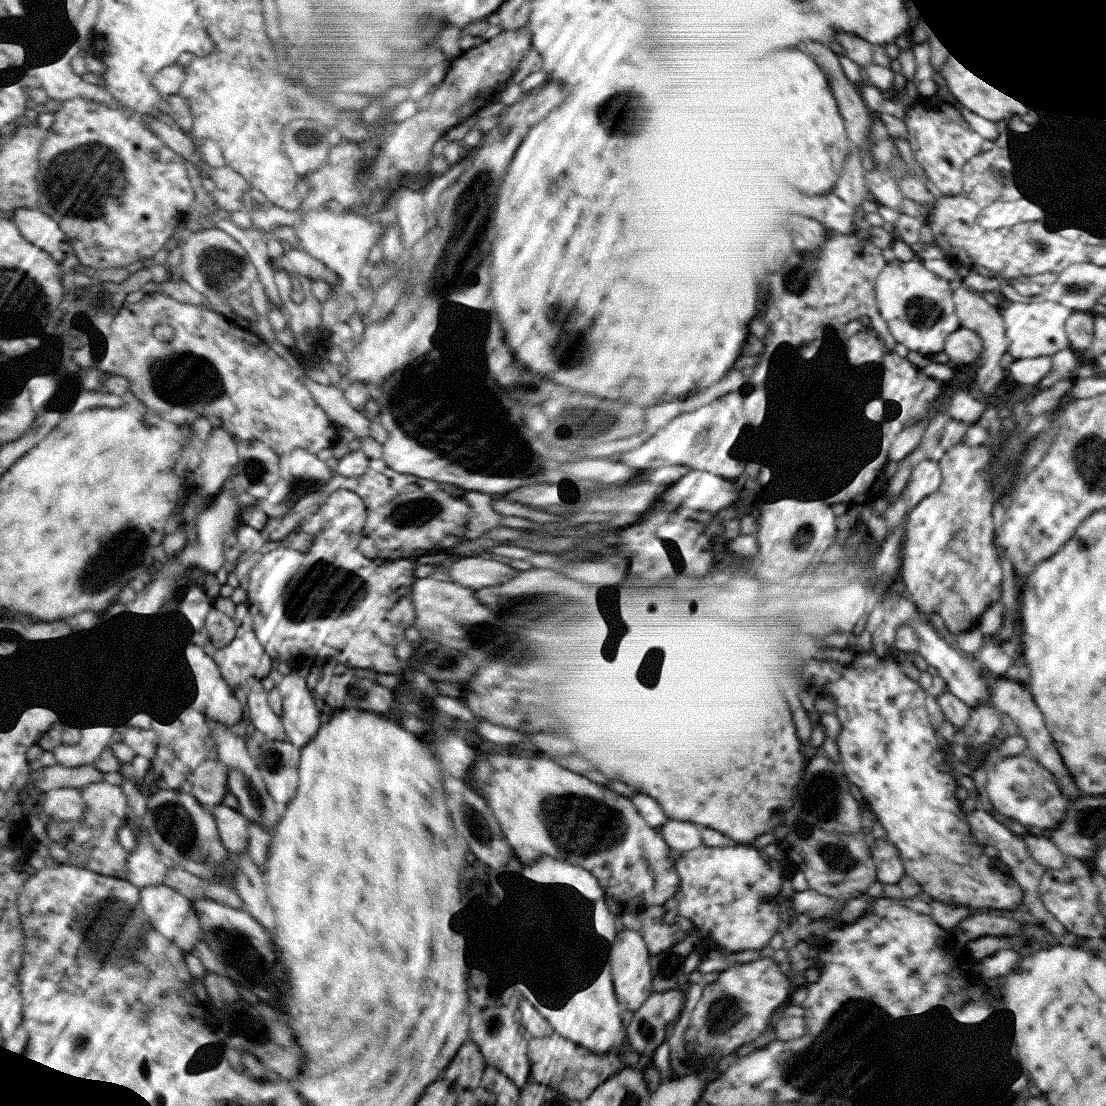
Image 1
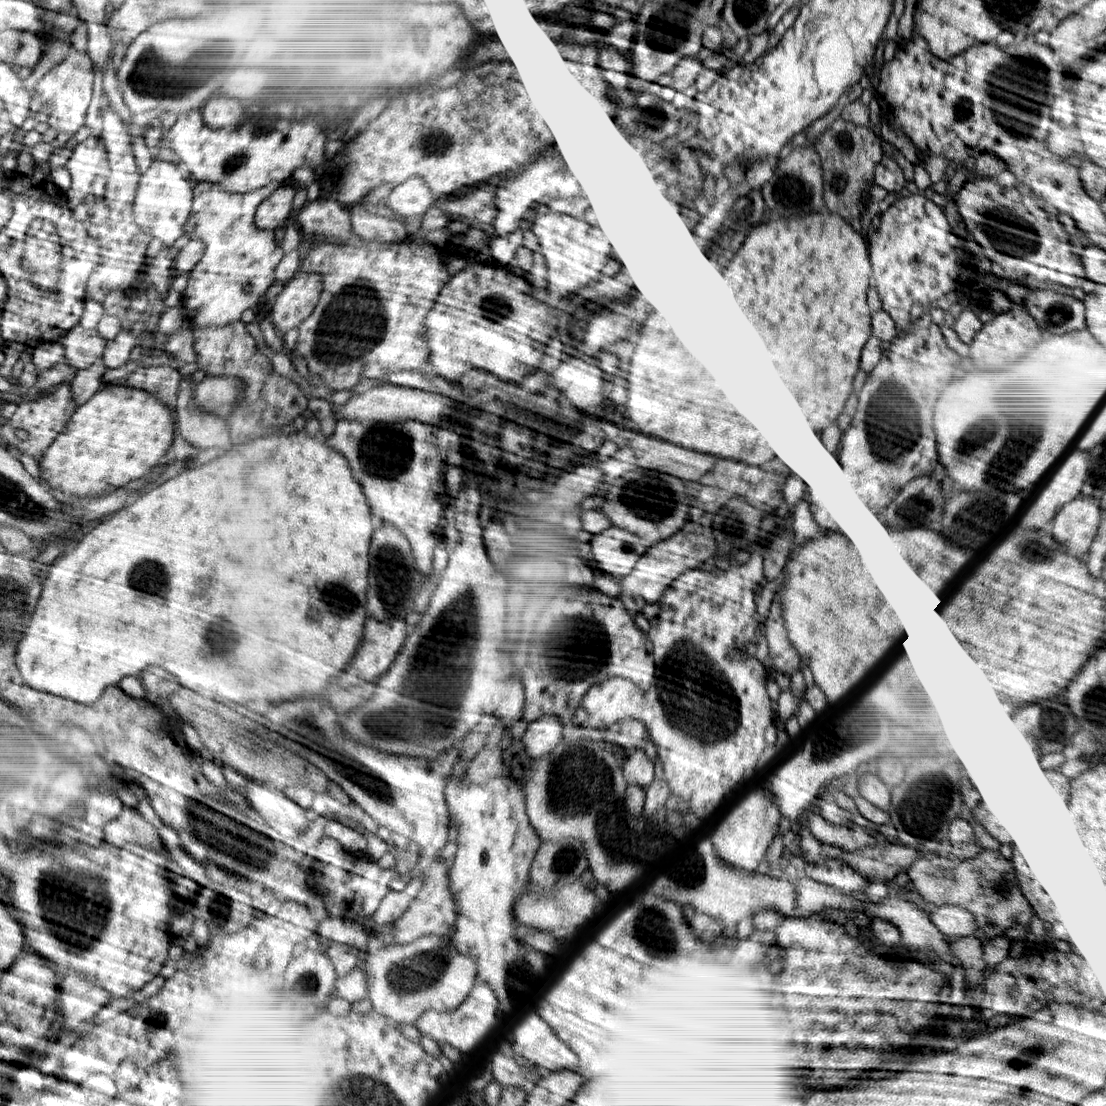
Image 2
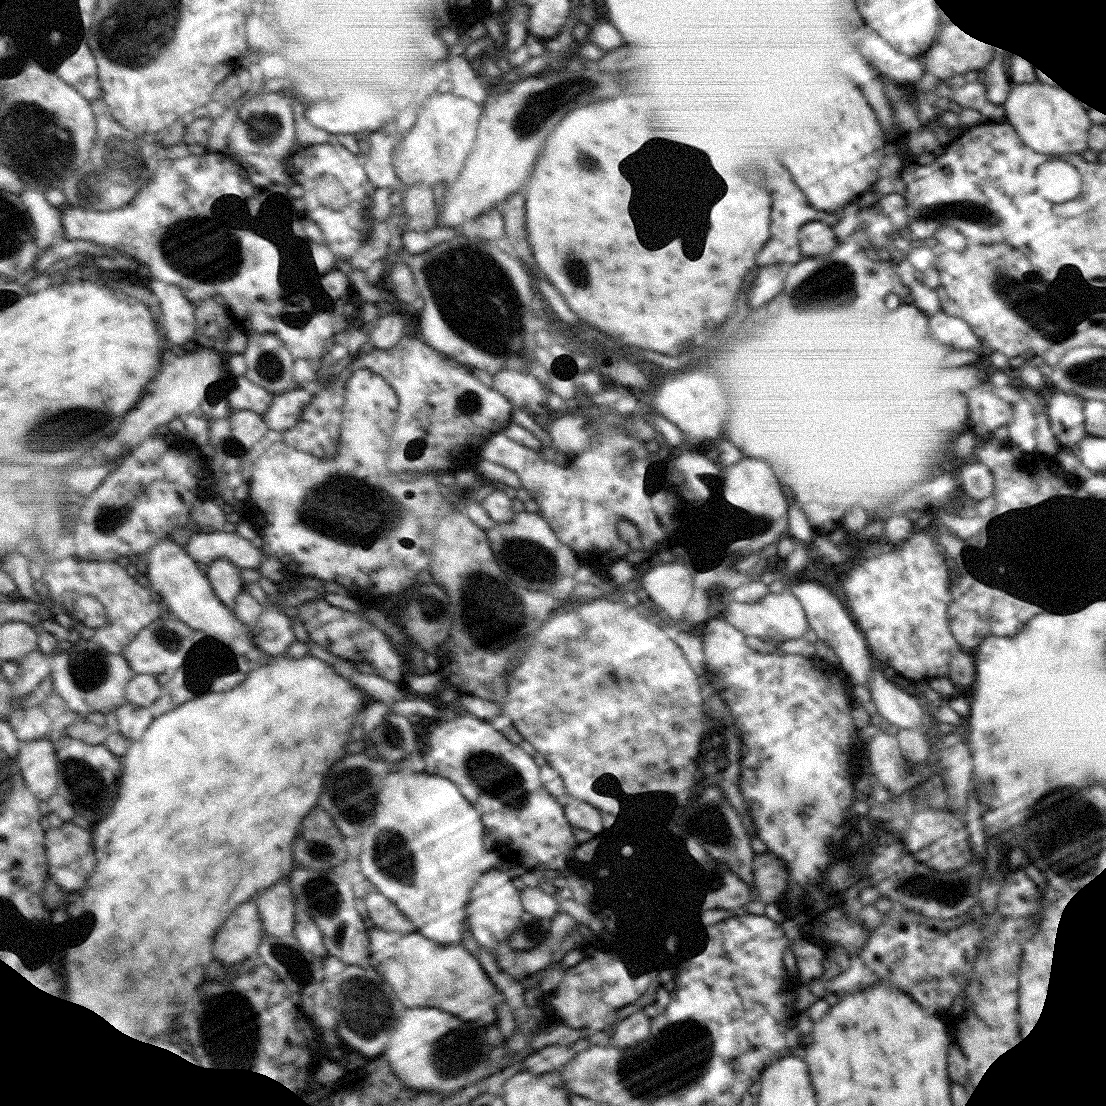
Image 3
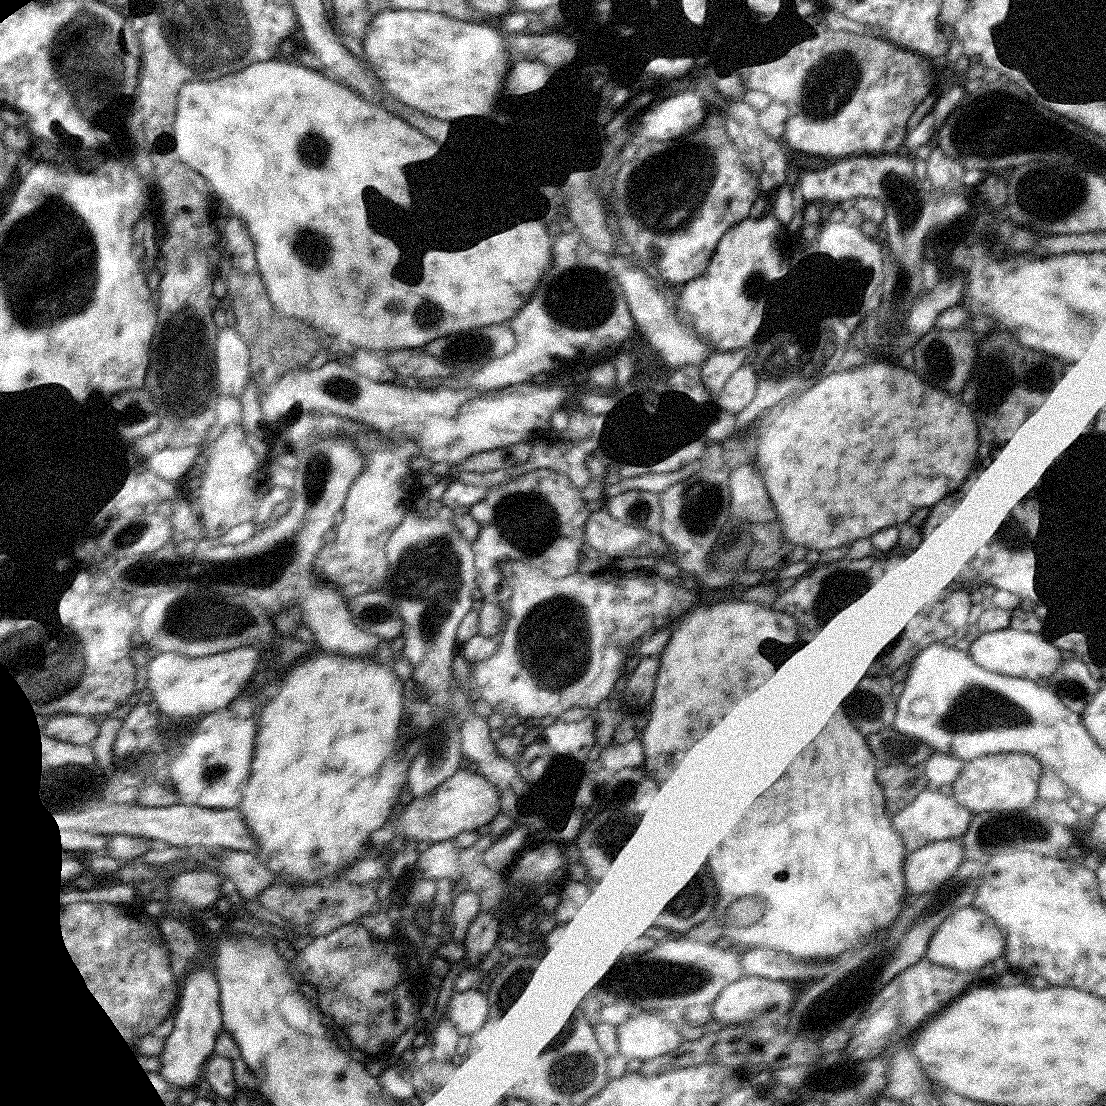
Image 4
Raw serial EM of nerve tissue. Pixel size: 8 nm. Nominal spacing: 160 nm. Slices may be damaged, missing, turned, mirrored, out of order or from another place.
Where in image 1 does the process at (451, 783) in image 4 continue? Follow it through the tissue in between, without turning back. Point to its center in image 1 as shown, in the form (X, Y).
(205, 687)

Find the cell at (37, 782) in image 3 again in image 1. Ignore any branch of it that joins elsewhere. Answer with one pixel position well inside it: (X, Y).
(169, 913)

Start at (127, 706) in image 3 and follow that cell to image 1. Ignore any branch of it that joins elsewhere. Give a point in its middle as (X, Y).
(250, 891)

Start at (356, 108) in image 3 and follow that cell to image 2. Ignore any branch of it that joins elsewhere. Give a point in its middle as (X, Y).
(286, 817)

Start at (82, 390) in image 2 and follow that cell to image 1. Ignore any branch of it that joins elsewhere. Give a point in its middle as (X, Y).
(854, 113)

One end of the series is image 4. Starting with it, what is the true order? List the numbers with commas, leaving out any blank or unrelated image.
4, 2, 1, 3

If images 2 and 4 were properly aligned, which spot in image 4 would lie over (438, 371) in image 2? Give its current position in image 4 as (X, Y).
(683, 293)

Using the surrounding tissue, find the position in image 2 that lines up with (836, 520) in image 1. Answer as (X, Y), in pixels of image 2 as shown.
(469, 272)

